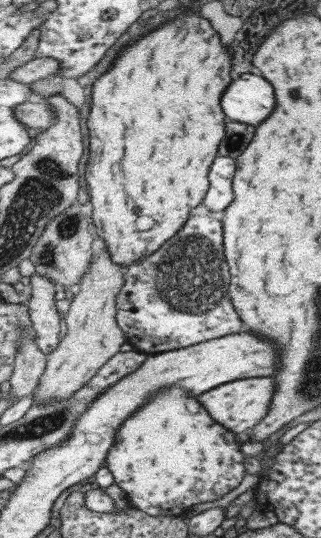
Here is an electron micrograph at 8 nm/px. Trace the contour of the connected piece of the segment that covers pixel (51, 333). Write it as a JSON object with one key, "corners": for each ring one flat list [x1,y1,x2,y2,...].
{"corners":[[36,274,31,275,29,279,27,290,30,291,31,298,25,305,28,308,31,328,36,334,34,343,41,352,48,354,57,347,62,334,63,320,54,305,54,294,58,288]]}

